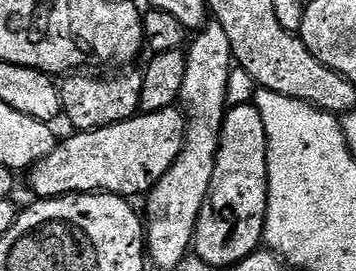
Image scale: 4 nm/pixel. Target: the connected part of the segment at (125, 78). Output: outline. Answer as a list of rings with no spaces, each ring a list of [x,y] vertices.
[[[130,65],[125,69],[114,69],[111,75],[106,73],[70,73],[61,80],[58,87],[62,102],[64,119],[74,126],[75,132],[95,131],[120,121],[128,121],[140,111],[140,93],[142,92],[142,71]]]

